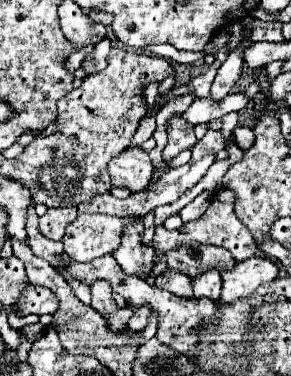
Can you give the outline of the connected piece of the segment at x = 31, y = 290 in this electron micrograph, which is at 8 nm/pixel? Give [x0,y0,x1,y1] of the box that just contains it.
[16,284,58,316]

